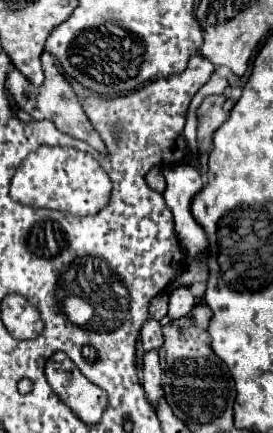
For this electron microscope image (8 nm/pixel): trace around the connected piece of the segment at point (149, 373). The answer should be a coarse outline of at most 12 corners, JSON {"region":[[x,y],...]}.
{"region":[[157,350],[145,352],[143,388],[155,406],[163,396]]}

